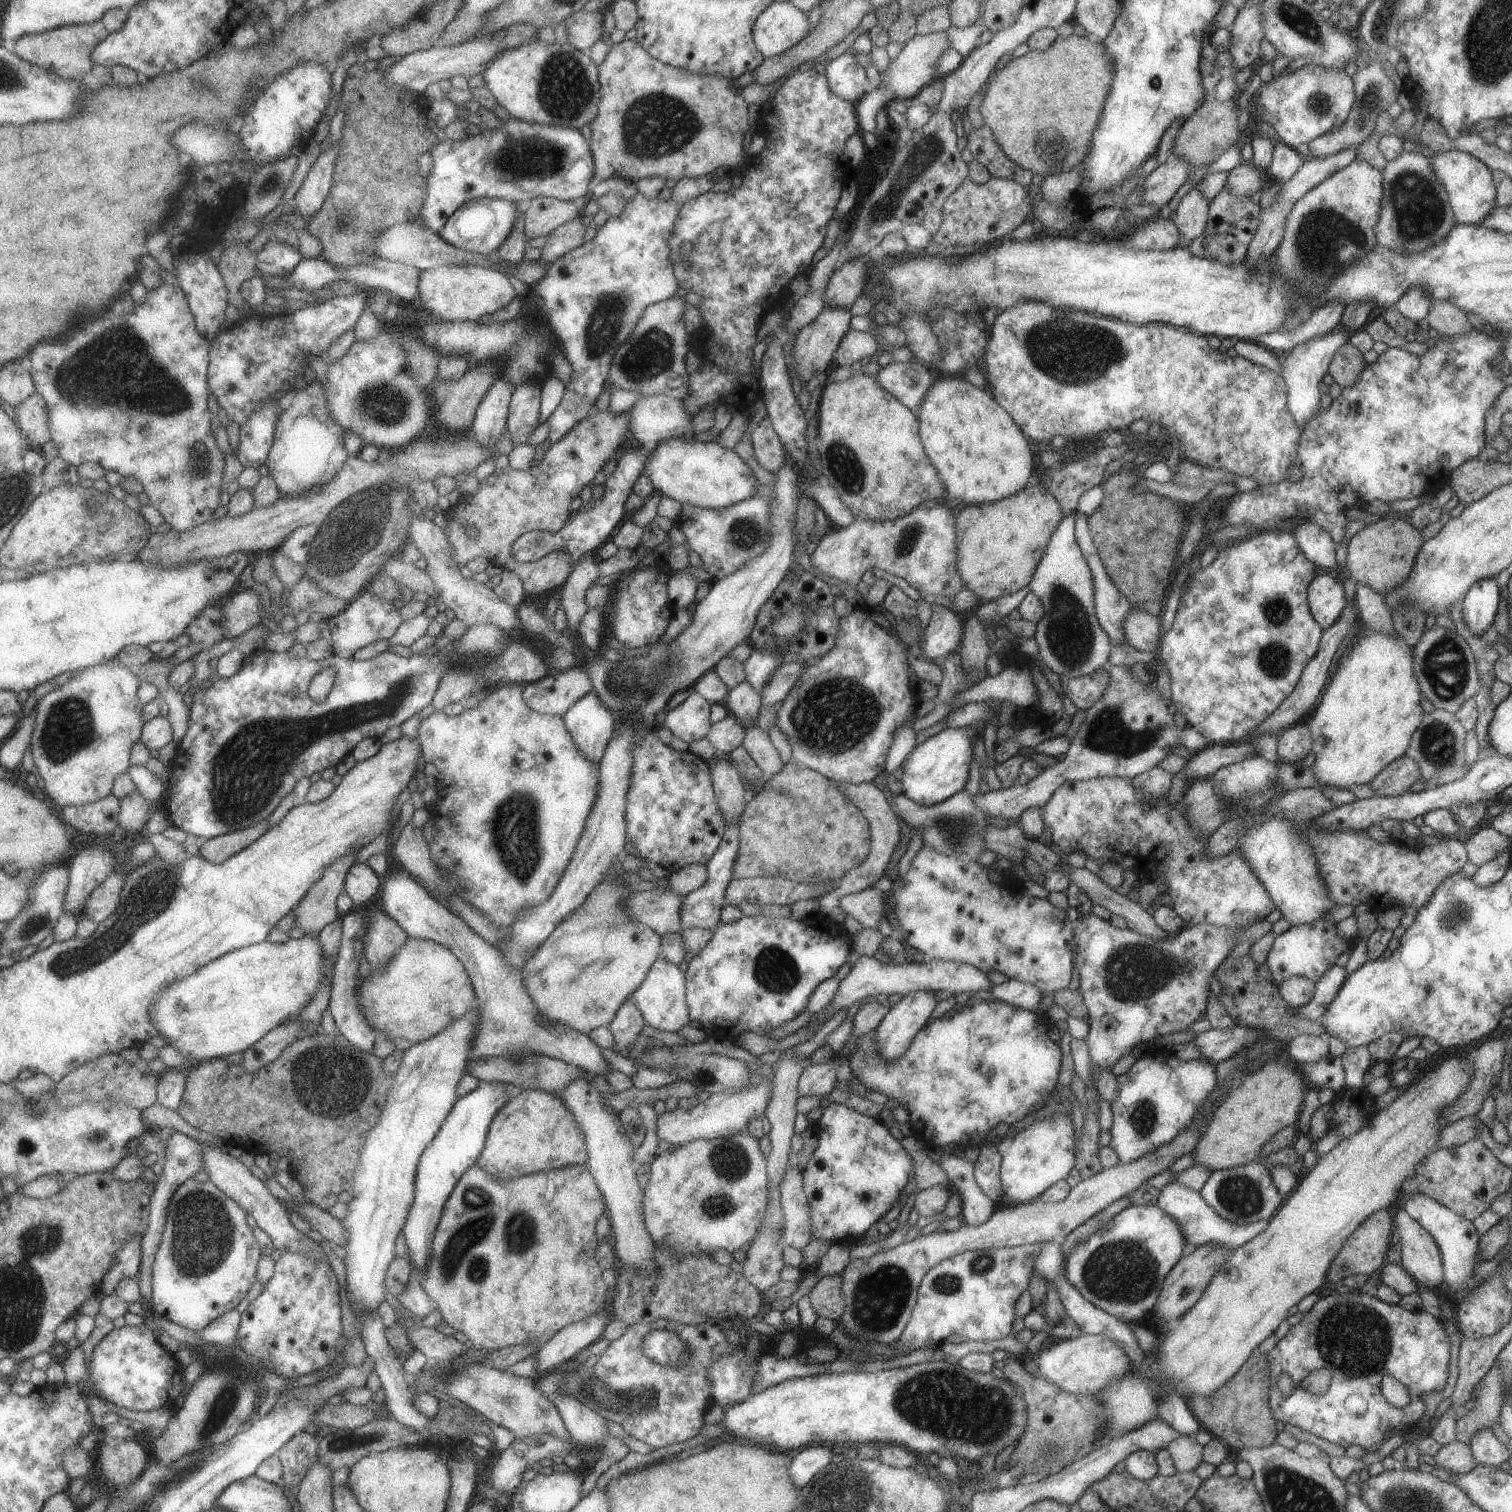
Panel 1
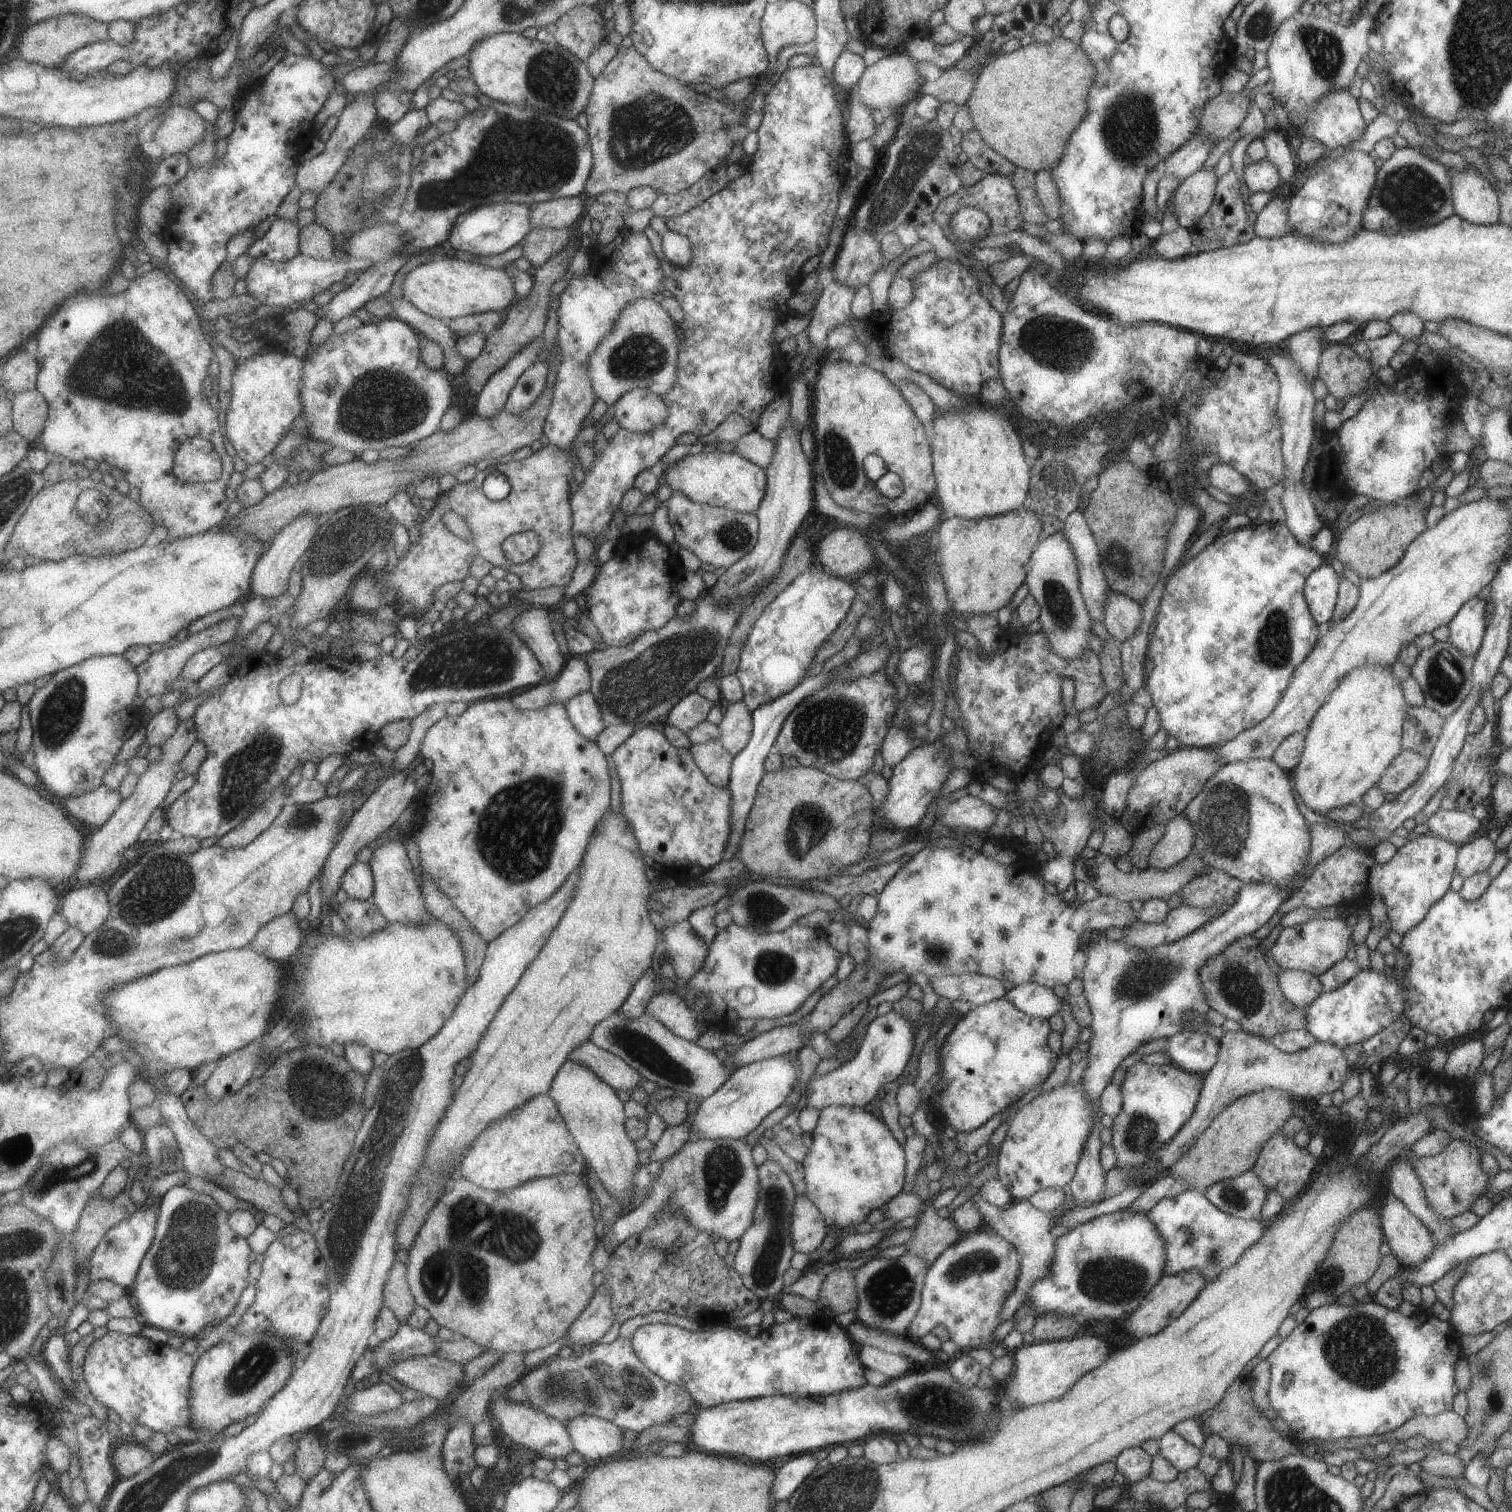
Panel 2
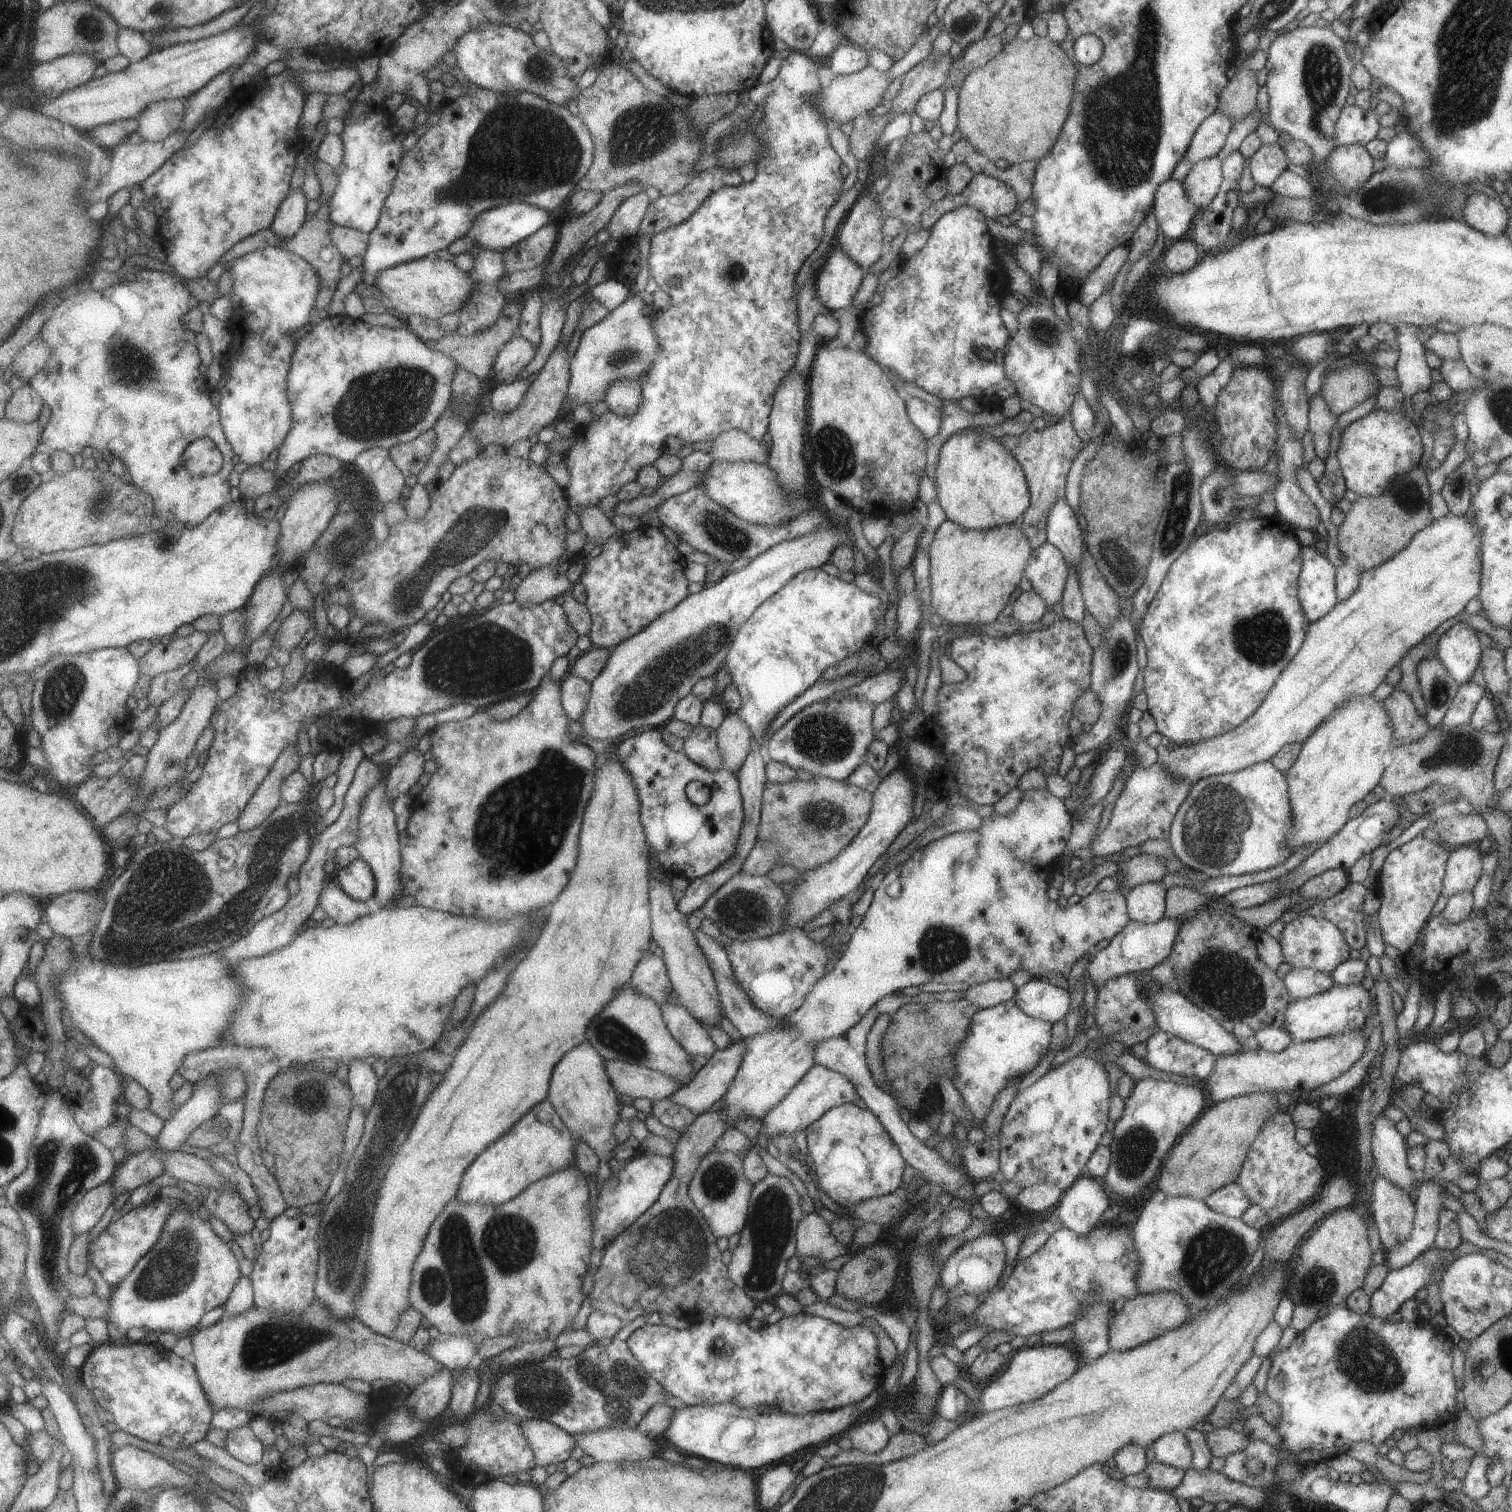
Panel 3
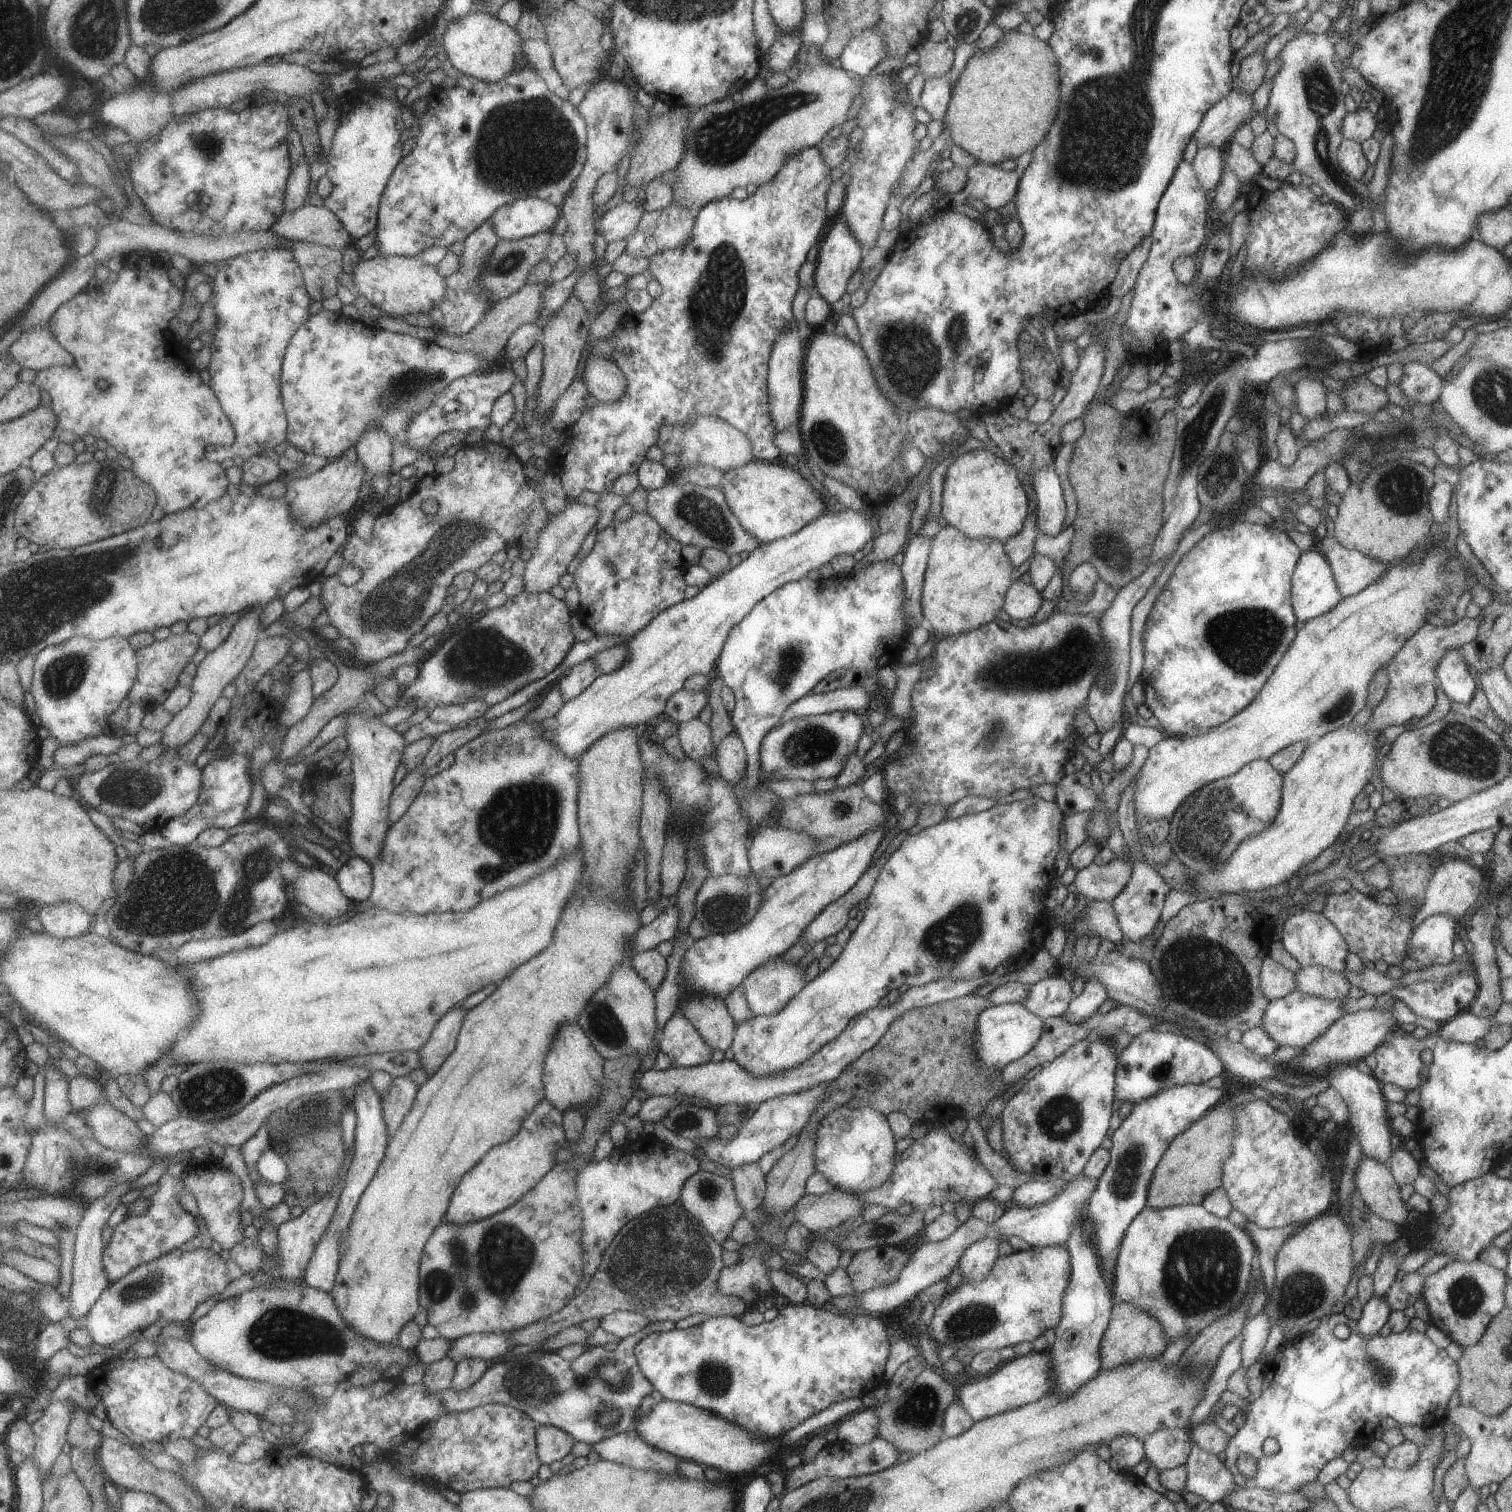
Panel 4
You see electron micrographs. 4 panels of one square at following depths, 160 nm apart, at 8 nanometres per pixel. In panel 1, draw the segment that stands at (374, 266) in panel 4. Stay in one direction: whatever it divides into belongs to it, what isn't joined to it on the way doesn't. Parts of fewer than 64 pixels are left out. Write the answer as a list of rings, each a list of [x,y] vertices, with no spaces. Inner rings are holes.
[[[446,265],[422,271],[419,292],[421,306],[449,322],[478,321],[484,315],[507,307],[515,297],[509,278],[500,271],[466,265]]]

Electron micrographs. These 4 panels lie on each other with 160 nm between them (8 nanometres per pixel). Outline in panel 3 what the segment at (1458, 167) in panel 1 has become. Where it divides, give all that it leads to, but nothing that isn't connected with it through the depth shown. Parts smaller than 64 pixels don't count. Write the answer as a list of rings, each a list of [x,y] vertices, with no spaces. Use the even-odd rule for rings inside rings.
[[[1472,192],[1463,204],[1461,220],[1470,228],[1487,236],[1505,233],[1509,214],[1498,199],[1489,198],[1481,192]]]

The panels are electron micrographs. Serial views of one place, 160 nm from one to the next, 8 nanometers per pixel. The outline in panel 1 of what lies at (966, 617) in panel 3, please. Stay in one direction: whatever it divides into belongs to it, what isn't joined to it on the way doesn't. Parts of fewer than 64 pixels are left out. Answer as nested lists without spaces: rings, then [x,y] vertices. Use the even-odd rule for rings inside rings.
[[[1035,477],[1023,490],[1002,500],[958,507],[953,518],[953,528],[957,530],[955,566],[963,582],[962,590],[971,591],[983,603],[1029,585],[1049,536],[1062,520],[1059,504]]]

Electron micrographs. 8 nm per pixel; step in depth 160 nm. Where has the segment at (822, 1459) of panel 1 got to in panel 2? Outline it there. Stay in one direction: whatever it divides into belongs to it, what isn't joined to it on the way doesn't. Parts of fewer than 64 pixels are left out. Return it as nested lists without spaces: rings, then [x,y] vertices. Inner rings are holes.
[[[811,1453],[799,1454],[786,1460],[785,1464],[775,1470],[775,1478],[771,1482],[771,1498],[777,1501],[788,1497],[803,1483],[803,1480],[815,1469],[818,1460]]]

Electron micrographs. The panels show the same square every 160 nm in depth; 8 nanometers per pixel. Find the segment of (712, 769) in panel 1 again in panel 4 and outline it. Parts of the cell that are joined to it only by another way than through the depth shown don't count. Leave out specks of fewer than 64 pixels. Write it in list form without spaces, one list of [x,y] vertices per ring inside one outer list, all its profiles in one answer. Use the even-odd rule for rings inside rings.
[[[697,717],[677,724],[676,738],[685,757],[691,760],[699,761],[703,756],[711,754],[711,730],[708,724],[701,722]]]

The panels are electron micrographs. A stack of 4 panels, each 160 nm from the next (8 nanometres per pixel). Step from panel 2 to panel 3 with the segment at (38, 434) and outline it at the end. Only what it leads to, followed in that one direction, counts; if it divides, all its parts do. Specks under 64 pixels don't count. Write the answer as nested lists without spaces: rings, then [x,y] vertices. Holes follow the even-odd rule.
[[[29,383],[14,392],[14,396],[7,404],[6,419],[23,422],[35,422],[41,416],[41,410],[46,403]]]

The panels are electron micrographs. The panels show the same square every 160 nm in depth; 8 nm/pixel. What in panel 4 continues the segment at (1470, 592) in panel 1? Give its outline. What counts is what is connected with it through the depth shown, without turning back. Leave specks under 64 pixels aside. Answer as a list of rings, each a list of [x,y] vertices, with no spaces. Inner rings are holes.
[[[1459,647],[1447,649],[1436,666],[1437,689],[1450,703],[1467,705],[1478,688],[1475,674],[1468,669]]]

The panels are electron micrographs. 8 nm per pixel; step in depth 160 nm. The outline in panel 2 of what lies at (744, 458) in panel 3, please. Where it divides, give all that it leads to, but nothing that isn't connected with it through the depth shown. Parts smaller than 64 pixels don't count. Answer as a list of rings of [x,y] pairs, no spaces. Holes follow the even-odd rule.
[[[755,429],[754,431],[747,432],[747,434],[743,434],[735,442],[733,453],[739,454],[741,458],[745,458],[752,464],[765,470],[773,457],[773,450],[775,450],[773,444],[774,441],[763,438]]]

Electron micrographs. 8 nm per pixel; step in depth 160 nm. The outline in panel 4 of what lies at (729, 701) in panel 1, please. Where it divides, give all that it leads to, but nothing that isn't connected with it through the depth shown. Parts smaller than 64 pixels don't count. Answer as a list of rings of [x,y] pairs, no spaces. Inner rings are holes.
[[[733,731],[727,734],[715,748],[718,775],[731,785],[738,785],[745,776],[747,764],[741,738]]]

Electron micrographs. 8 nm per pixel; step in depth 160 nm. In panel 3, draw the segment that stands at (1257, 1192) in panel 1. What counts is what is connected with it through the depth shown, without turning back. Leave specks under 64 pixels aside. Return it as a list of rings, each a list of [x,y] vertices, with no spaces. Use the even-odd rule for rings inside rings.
[[[1237,1182],[1227,1184],[1213,1194],[1209,1194],[1203,1199],[1203,1203],[1213,1212],[1237,1219],[1252,1205]]]

